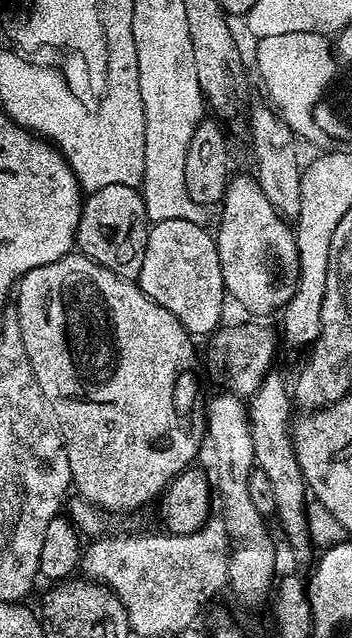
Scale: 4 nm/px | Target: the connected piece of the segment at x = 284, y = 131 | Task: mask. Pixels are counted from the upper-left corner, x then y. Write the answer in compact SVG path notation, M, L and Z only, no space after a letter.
M270 106L250 109L251 112L251 152L255 155L257 179L265 198L273 202L280 216L298 217L301 210L301 163L299 152L295 149L297 137L278 112Z

